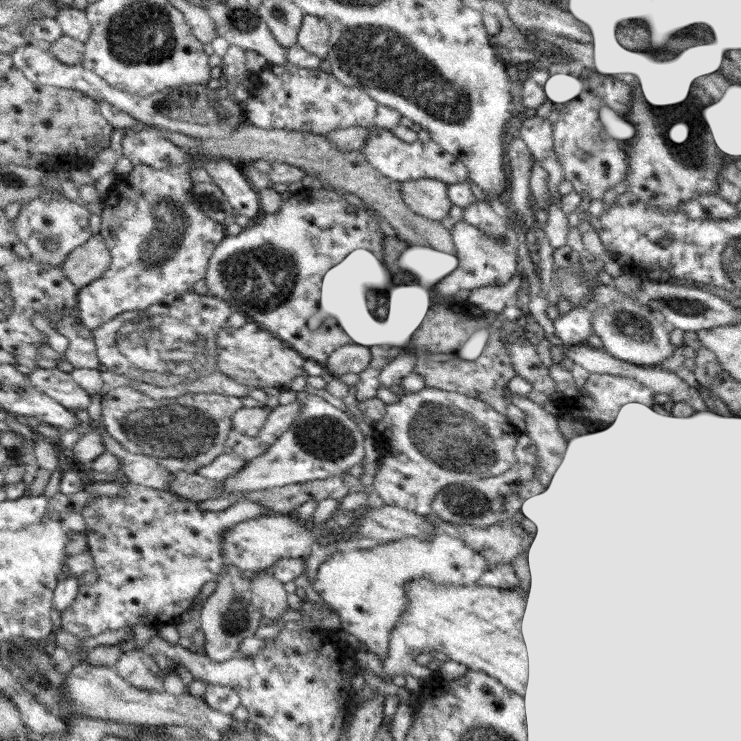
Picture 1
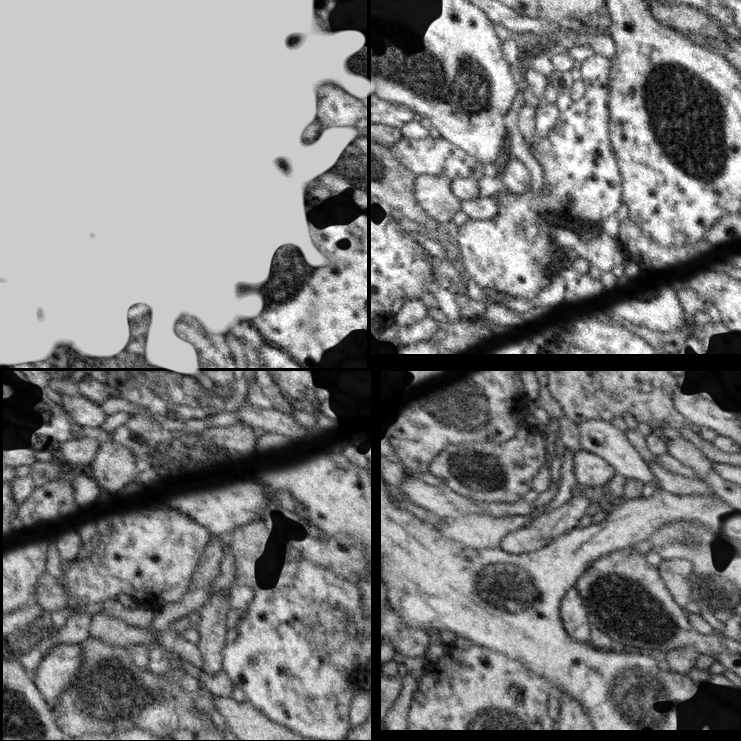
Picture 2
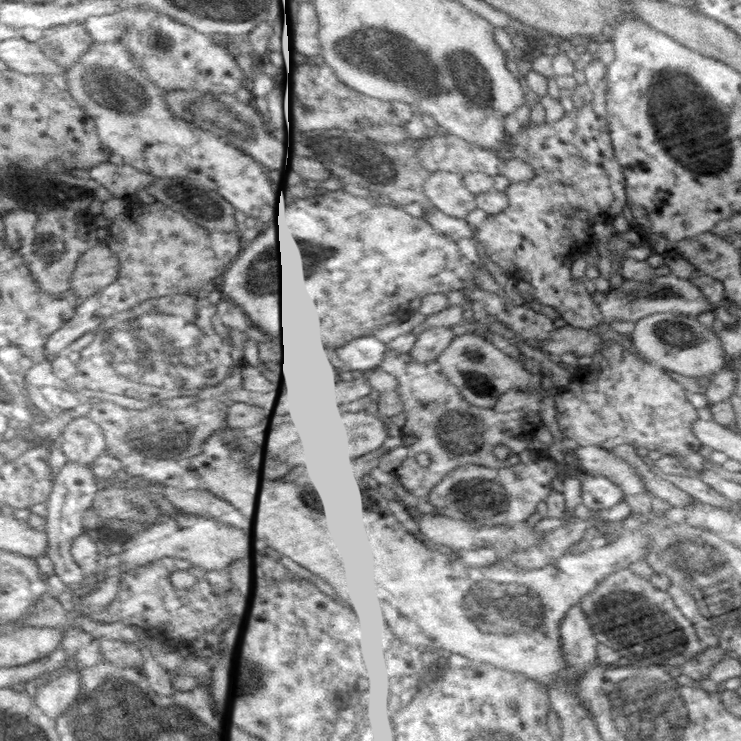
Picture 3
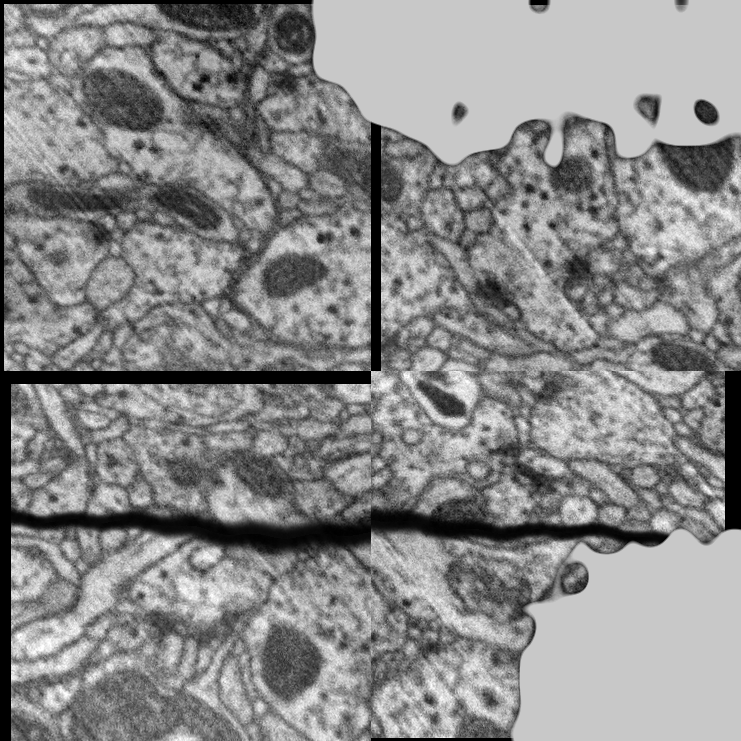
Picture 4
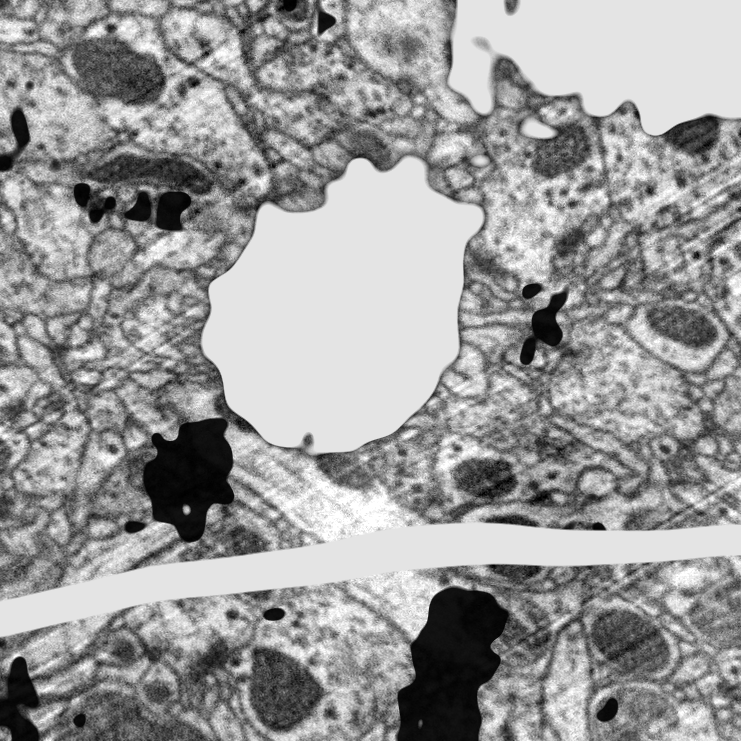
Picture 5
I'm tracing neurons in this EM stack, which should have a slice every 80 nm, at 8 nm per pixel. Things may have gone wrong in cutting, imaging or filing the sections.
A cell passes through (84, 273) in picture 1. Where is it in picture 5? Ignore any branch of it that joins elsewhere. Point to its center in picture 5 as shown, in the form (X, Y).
(112, 249)

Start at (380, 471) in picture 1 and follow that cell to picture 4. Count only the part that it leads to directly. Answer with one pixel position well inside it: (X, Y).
(491, 436)

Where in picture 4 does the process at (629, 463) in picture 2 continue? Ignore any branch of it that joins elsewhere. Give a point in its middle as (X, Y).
(539, 463)

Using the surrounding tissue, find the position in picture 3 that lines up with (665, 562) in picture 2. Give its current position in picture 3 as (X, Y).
(673, 579)

